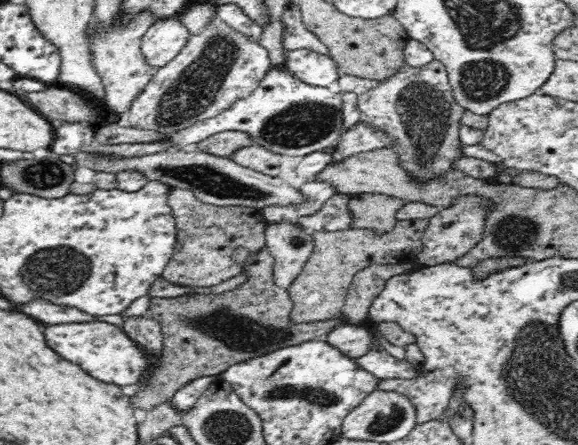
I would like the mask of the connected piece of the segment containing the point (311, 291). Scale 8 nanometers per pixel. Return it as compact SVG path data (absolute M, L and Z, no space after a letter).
M397 220L390 231L381 234L370 229L352 227L333 232L313 232L313 252L304 264L302 273L288 287L292 300L290 320L303 324L339 317L351 281L361 269L372 264L400 264L420 255L426 222Z

